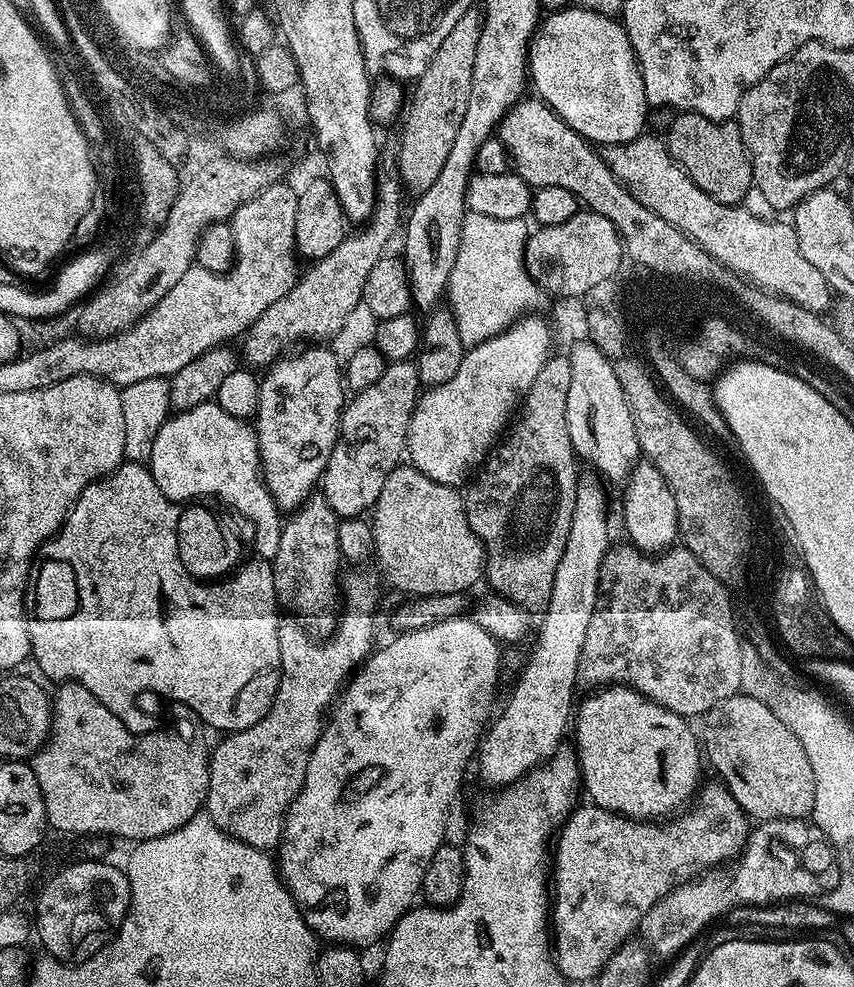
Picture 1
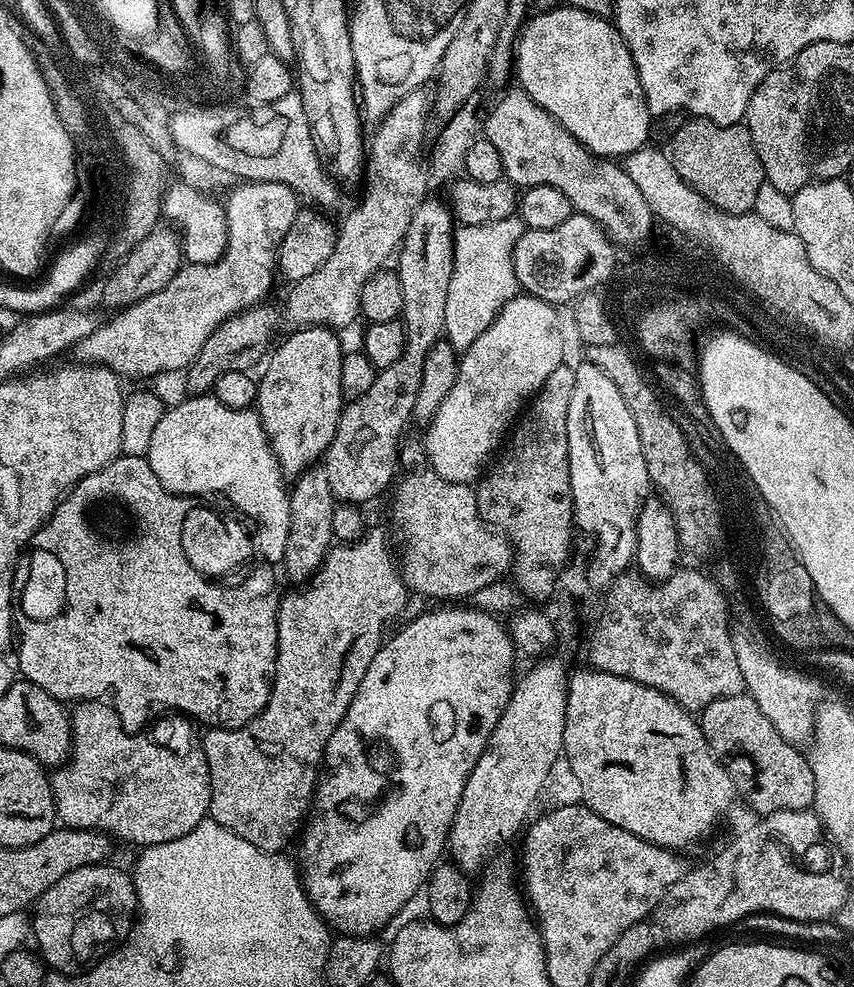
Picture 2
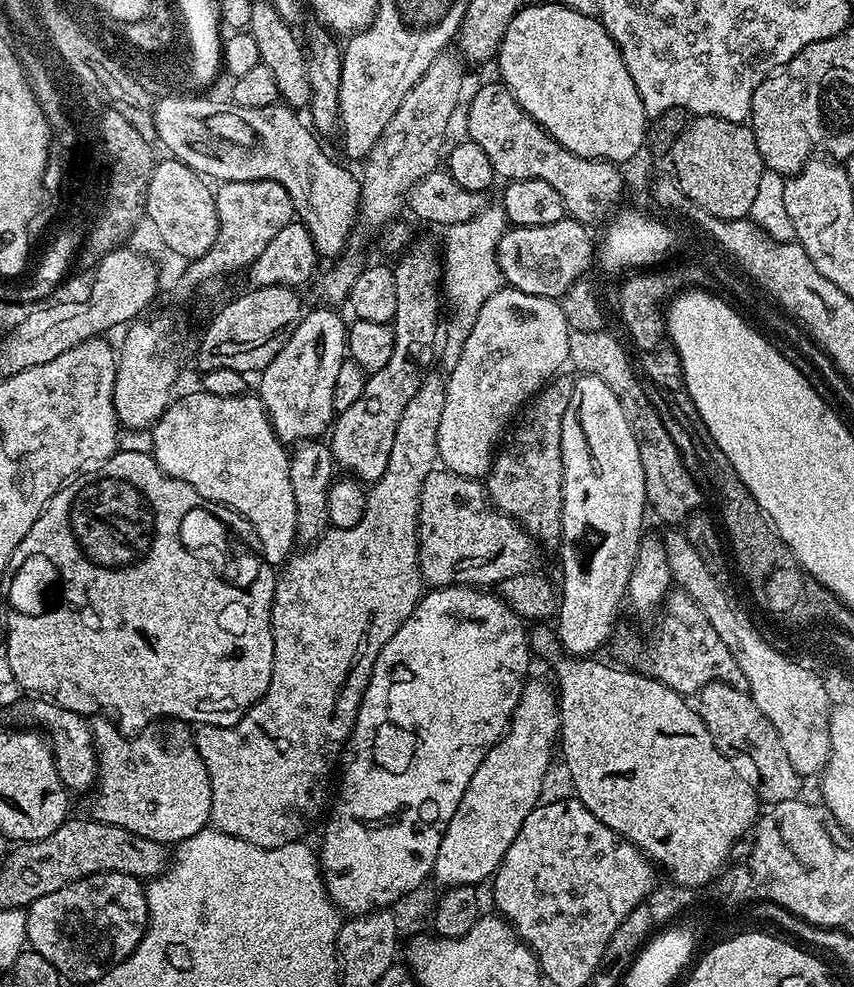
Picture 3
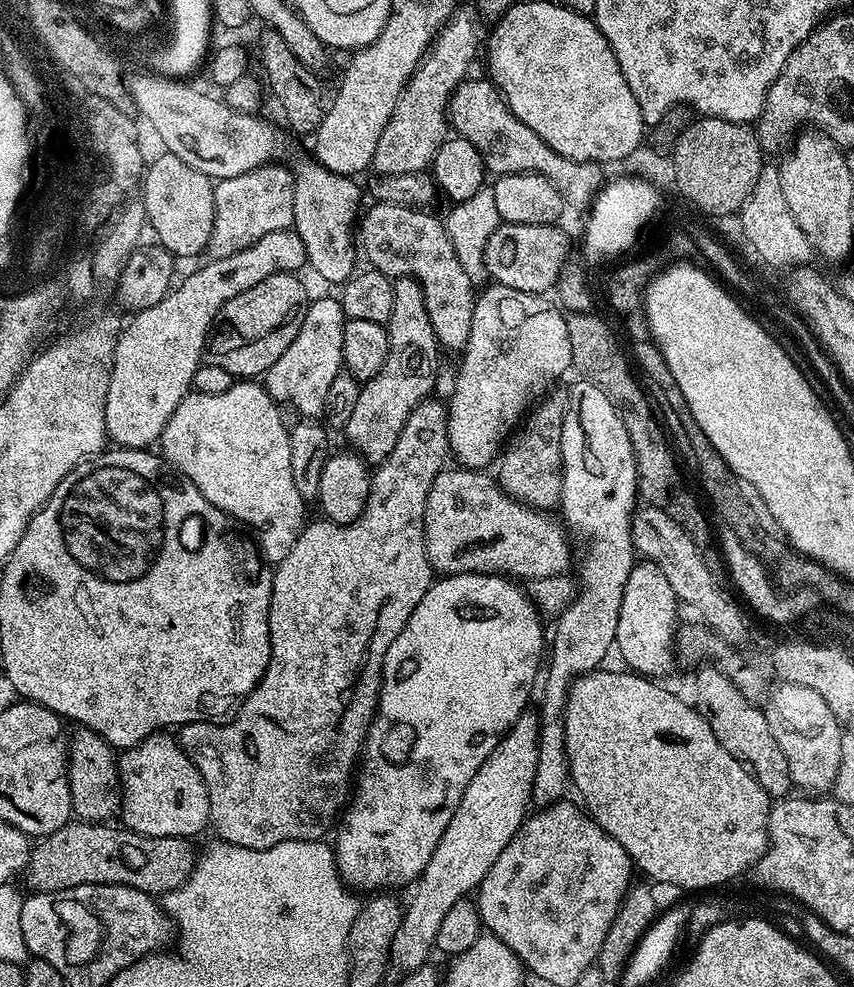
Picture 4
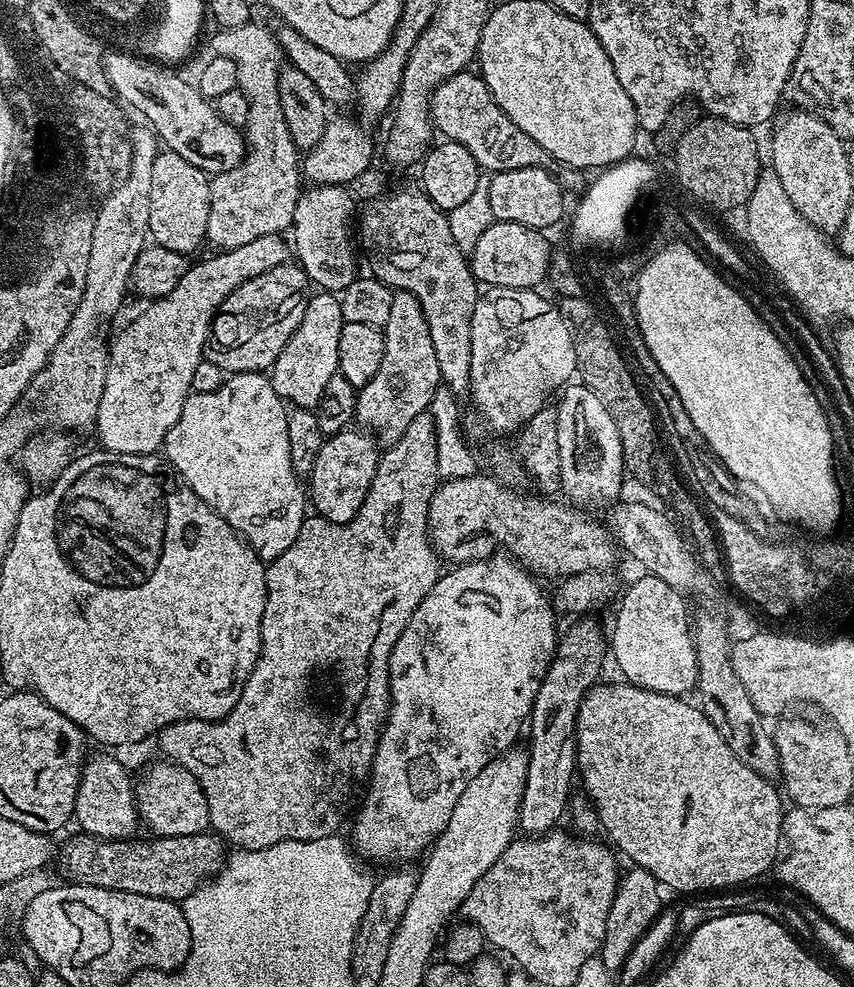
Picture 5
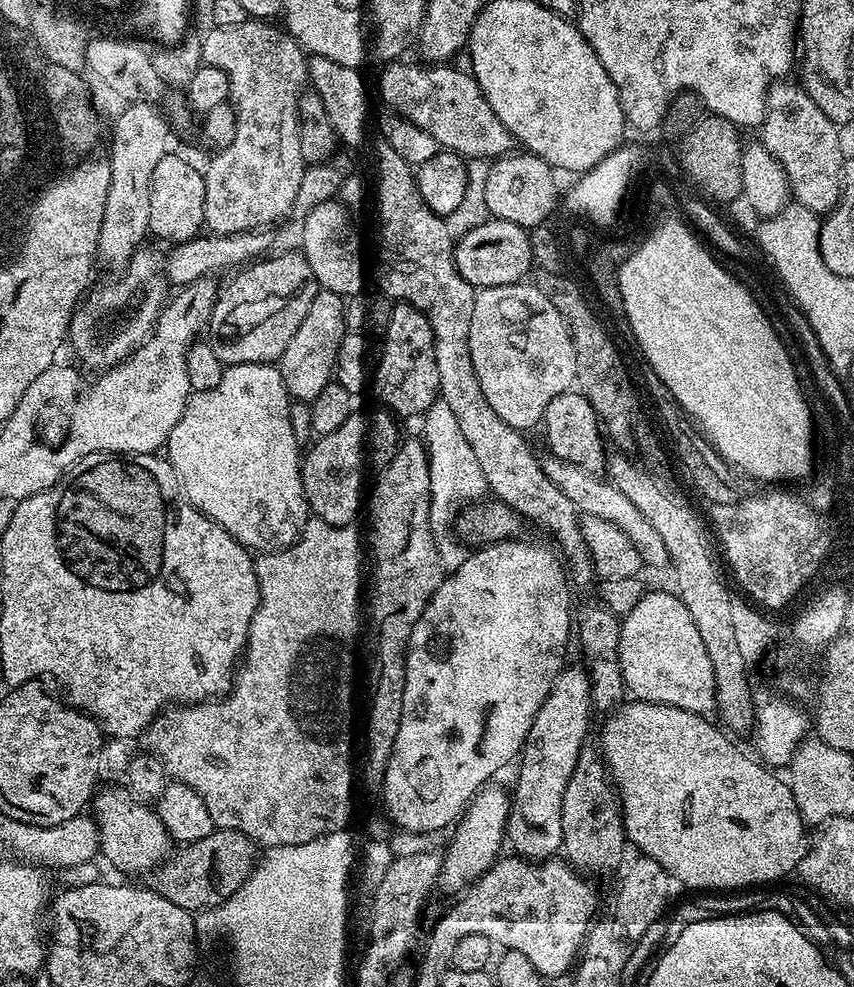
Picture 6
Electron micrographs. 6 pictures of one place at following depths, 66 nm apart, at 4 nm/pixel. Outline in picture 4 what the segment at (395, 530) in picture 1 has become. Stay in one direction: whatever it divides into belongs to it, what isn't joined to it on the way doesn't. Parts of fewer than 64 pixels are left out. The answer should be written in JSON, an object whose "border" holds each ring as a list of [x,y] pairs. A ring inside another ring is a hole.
{"border":[[[445,467],[443,472],[436,475],[434,486],[430,486],[430,494],[426,498],[424,541],[428,560],[437,573],[453,576],[463,572],[490,572],[509,578],[524,576],[523,579],[529,581],[569,571],[574,560],[574,548],[565,525],[557,517],[556,521],[547,511],[513,500],[493,477],[491,480],[487,476],[487,471],[455,467]]]}

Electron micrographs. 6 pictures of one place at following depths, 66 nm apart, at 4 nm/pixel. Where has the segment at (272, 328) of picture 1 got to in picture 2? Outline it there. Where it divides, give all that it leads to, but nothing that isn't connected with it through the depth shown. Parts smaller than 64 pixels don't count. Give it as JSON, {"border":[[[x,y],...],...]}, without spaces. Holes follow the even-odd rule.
{"border":[[[419,87],[410,94],[401,98],[388,115],[375,125],[373,134],[370,136],[370,143],[366,148],[366,163],[364,165],[364,197],[360,200],[360,205],[338,224],[334,250],[314,274],[307,278],[295,281],[288,292],[288,301],[285,302],[282,312],[285,317],[293,320],[296,326],[327,326],[333,330],[341,330],[352,319],[361,315],[359,295],[362,294],[363,284],[376,271],[382,268],[384,259],[388,255],[395,253],[401,242],[404,240],[406,230],[410,226],[410,218],[414,218],[414,210],[429,195],[428,182],[430,183],[429,169],[422,163],[426,156],[424,144],[424,131],[428,128],[428,112],[433,111],[434,100],[430,95],[424,93],[425,89]]]}

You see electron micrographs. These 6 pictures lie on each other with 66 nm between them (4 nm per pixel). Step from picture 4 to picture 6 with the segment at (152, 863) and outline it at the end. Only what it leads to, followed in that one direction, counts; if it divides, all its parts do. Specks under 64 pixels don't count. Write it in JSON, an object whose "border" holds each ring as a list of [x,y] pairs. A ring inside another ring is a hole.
{"border":[[[216,828],[198,842],[177,847],[168,859],[151,869],[150,887],[162,894],[174,906],[182,906],[193,914],[221,904],[230,894],[237,892],[258,859],[258,846],[246,834],[229,828]]]}

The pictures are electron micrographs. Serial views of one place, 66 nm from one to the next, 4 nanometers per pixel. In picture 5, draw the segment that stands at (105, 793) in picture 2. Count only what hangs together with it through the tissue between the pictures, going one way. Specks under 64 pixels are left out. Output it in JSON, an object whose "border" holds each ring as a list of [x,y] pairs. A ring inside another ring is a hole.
{"border":[[[161,759],[161,764],[152,764],[138,780],[136,793],[136,810],[140,814],[143,827],[156,836],[185,836],[209,831],[208,803],[204,787],[186,770],[171,759]]]}

